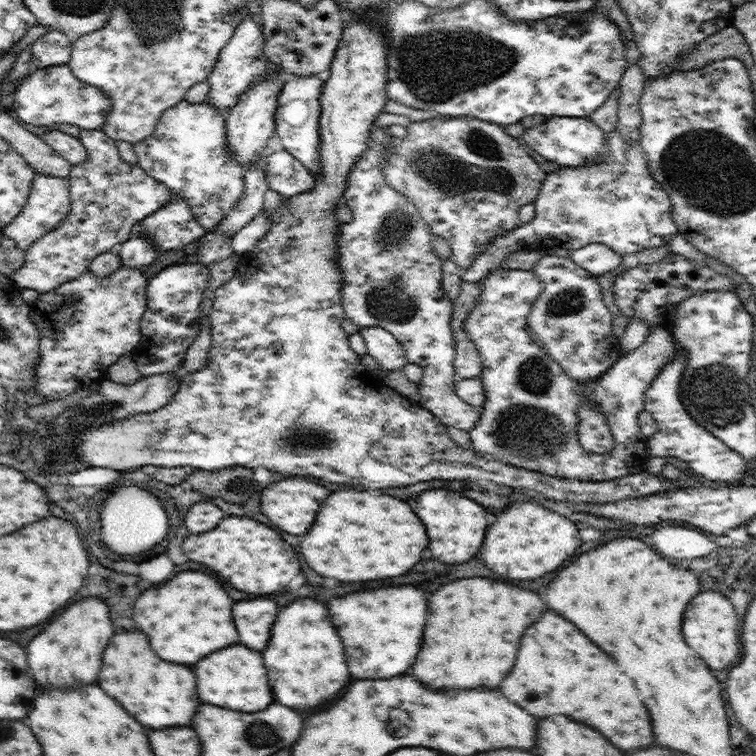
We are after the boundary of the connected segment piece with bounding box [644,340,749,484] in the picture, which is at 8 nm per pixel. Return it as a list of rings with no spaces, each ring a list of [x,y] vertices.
[[[675,340],[675,353],[665,369],[655,376],[653,383],[645,392],[645,409],[651,412],[654,420],[658,423],[657,432],[647,438],[648,450],[651,457],[654,456],[673,456],[684,460],[687,468],[694,475],[700,475],[712,480],[712,482],[736,482],[742,477],[748,481],[746,461],[738,452],[731,450],[722,443],[717,436],[708,432],[706,428],[701,427],[692,415],[683,406],[680,400],[679,386],[682,380],[683,372],[688,366],[687,350]]]

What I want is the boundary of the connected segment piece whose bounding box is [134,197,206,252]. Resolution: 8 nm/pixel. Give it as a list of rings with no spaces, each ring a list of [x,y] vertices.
[[[175,197],[161,209],[147,216],[136,226],[134,232],[146,235],[159,248],[159,252],[178,250],[184,244],[197,241],[206,235],[206,230],[198,224],[189,204]]]

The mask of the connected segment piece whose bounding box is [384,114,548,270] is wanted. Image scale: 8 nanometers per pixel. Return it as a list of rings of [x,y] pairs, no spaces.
[[[438,114],[436,117],[423,120],[422,122],[410,123],[407,126],[407,134],[405,137],[402,138],[393,135],[392,137],[391,153],[384,161],[384,177],[386,177],[386,183],[394,188],[394,191],[402,193],[402,195],[410,199],[410,202],[414,203],[414,206],[418,208],[422,218],[426,221],[426,225],[430,227],[432,234],[441,236],[449,245],[451,250],[449,256],[459,266],[460,270],[470,268],[474,257],[497,236],[508,233],[510,230],[521,226],[520,220],[518,219],[518,210],[520,210],[524,204],[533,203],[537,199],[538,194],[540,194],[541,184],[546,180],[546,176],[548,176],[536,161],[534,161],[534,158],[524,151],[522,145],[518,143],[517,138],[508,134],[504,126],[492,123],[488,120],[480,120],[473,116],[443,116]]]

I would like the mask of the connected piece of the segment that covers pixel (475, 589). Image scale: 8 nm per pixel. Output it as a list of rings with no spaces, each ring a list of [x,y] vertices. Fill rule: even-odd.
[[[490,578],[450,582],[428,600],[424,644],[412,670],[420,682],[434,690],[498,686],[514,666],[524,630],[546,610],[536,592]]]

